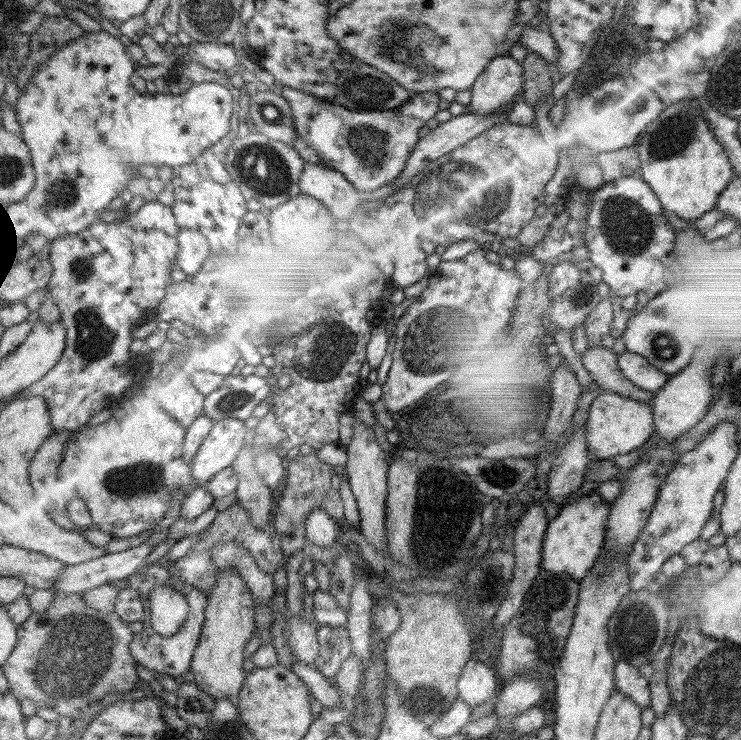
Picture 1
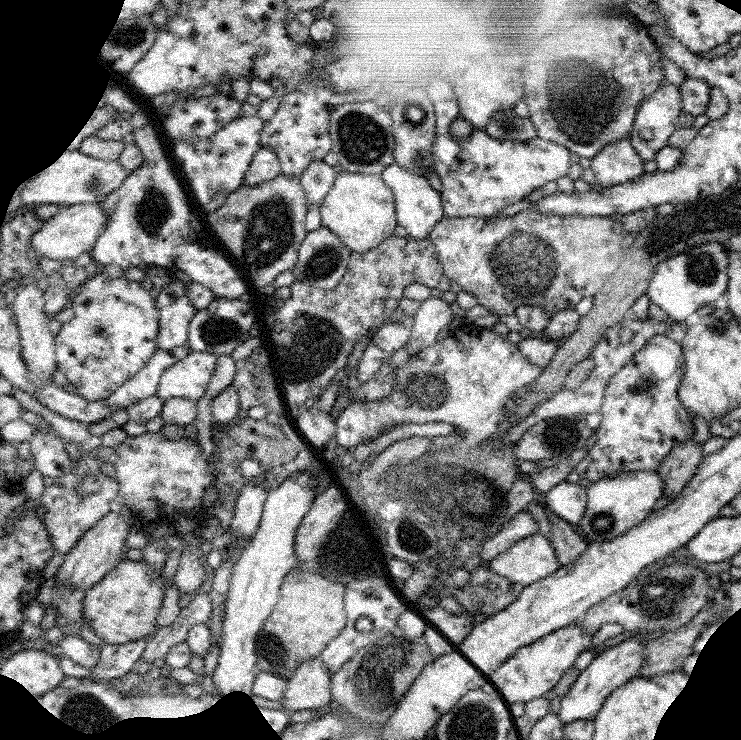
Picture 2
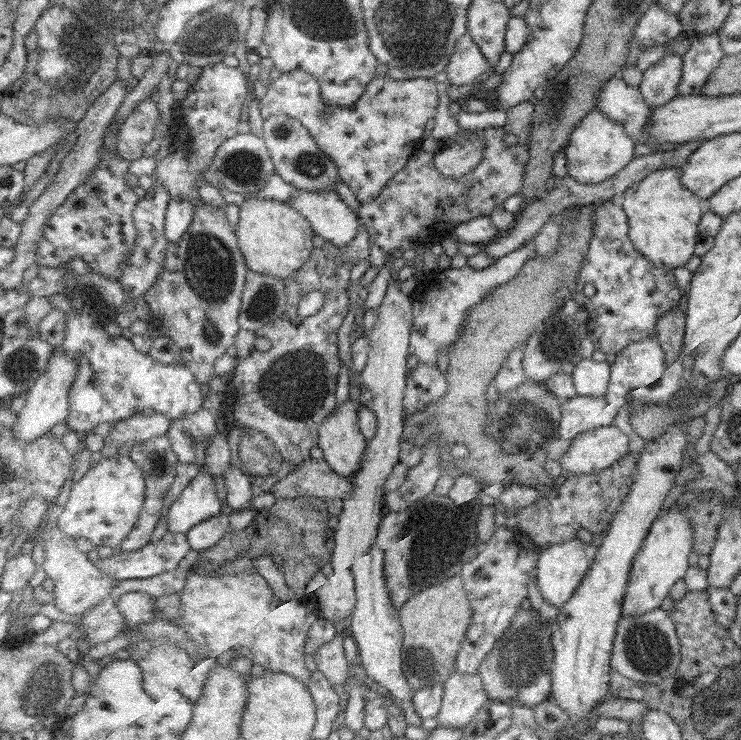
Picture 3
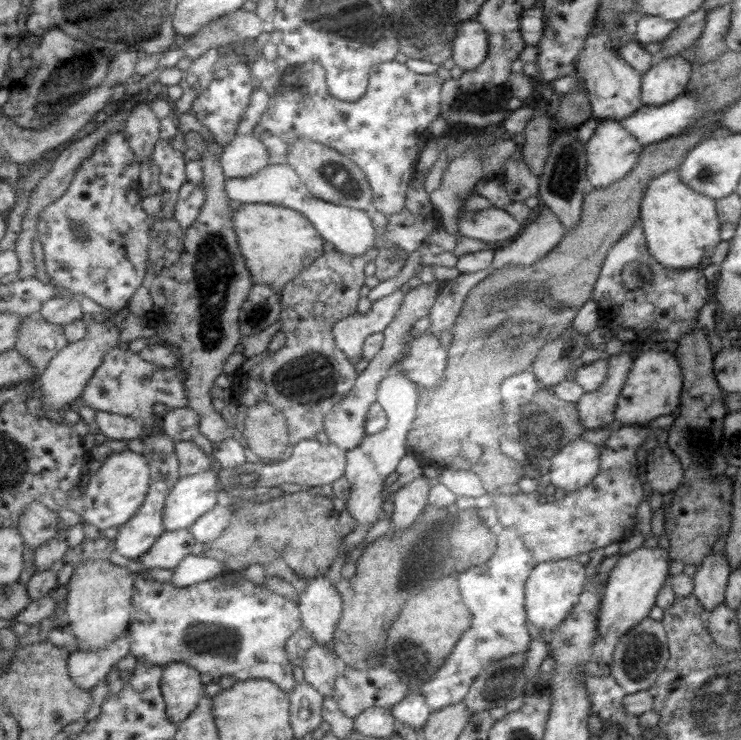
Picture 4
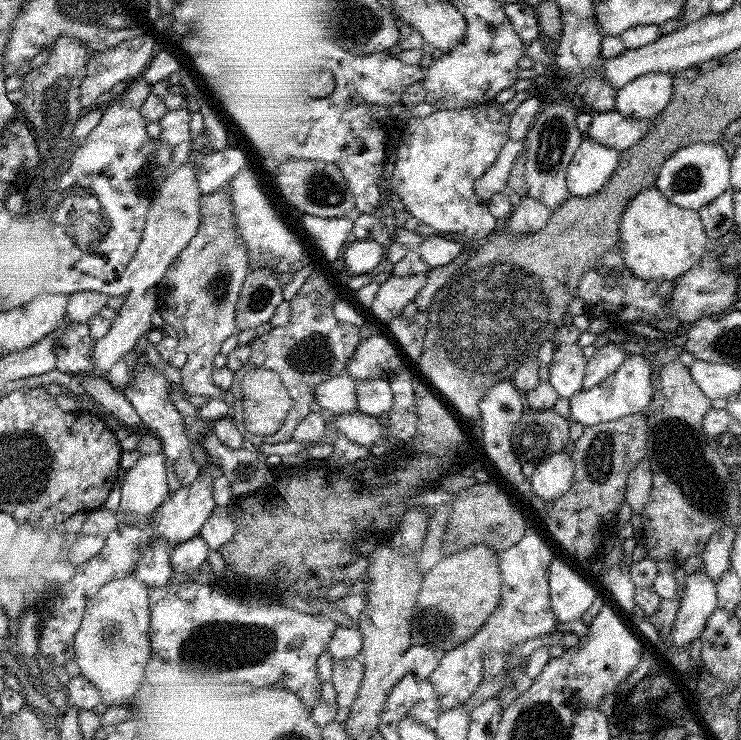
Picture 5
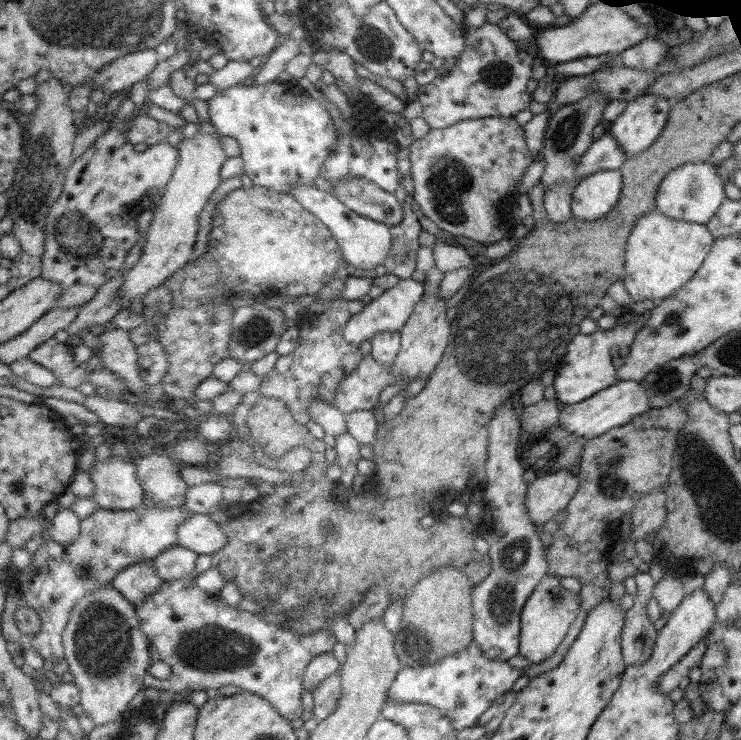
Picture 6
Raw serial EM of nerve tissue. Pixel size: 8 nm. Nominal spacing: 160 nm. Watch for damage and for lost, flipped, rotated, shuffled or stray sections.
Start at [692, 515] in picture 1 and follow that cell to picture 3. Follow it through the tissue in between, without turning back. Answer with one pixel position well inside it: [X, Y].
[662, 560]

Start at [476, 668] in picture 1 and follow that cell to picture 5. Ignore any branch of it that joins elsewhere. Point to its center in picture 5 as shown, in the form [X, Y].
[453, 727]

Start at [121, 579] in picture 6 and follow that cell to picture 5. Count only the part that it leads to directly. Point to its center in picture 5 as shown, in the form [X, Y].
[155, 567]

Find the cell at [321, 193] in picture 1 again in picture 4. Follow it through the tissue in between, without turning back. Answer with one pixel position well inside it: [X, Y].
[352, 232]

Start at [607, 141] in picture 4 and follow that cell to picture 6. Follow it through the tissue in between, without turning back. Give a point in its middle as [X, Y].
[595, 196]

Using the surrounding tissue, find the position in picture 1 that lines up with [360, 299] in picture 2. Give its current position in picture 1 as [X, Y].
[346, 297]

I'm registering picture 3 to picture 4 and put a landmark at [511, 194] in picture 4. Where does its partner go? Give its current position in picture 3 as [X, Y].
[495, 198]

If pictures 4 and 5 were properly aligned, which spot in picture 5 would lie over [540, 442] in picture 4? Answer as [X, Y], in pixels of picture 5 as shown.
[527, 441]

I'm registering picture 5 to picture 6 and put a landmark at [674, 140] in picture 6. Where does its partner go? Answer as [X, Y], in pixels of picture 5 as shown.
[667, 132]

